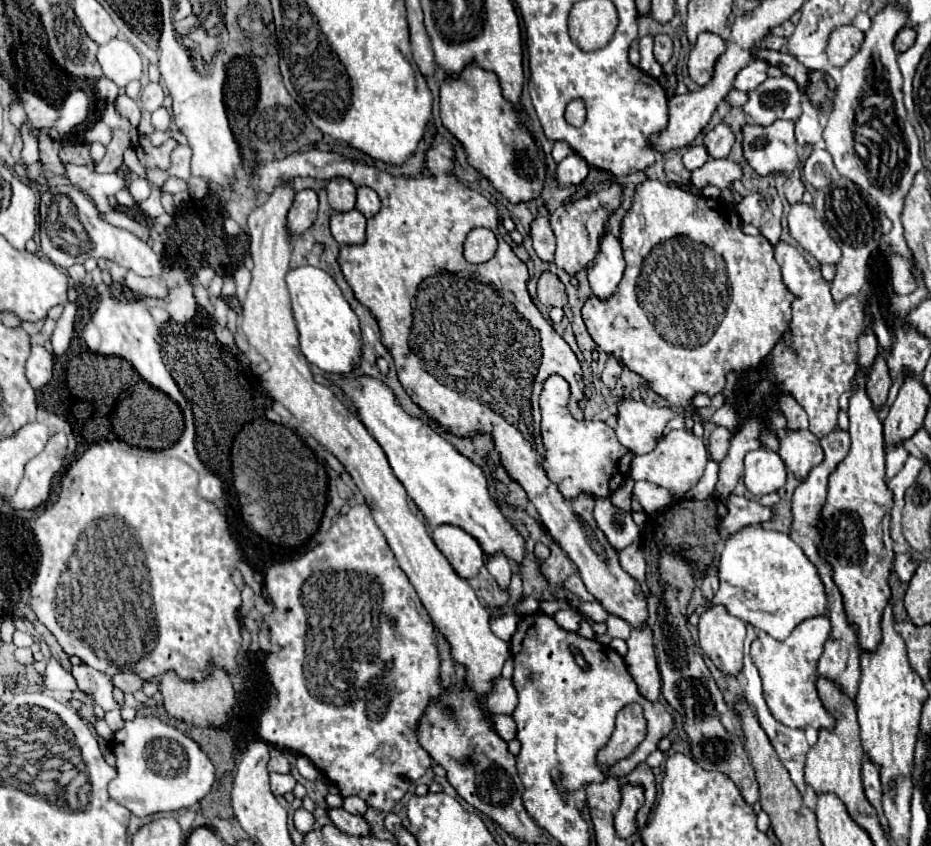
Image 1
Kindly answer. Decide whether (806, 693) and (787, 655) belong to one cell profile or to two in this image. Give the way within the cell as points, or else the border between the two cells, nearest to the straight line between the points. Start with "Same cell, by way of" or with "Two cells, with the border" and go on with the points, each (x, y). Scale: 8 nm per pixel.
Same cell, by way of (795, 674)

